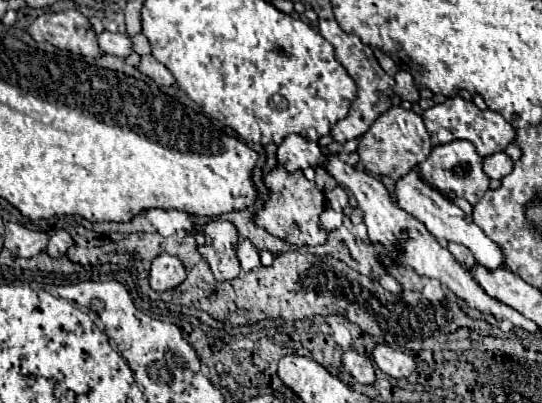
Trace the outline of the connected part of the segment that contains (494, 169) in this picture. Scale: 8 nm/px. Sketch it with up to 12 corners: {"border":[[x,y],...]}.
{"border":[[505,152],[485,156],[483,170],[489,178],[505,178],[513,160]]}

